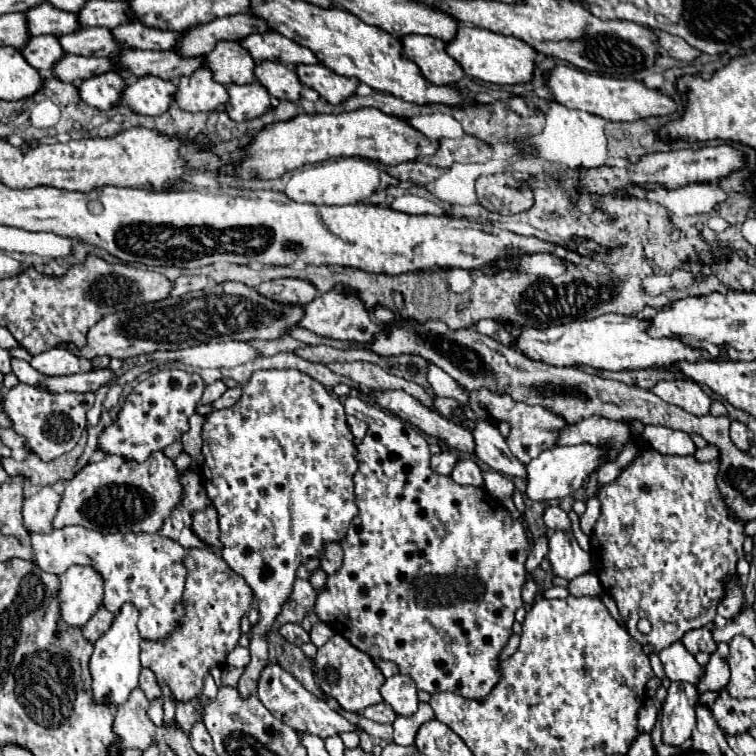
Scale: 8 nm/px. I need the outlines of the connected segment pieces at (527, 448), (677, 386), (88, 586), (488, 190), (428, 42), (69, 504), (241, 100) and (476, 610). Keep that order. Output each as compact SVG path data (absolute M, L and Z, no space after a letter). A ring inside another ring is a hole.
M479 389L479 391L469 391L469 399L465 405L459 405L457 409L453 409L453 413L457 417L461 417L469 429L475 429L477 421L489 421L489 419L501 419L507 421L511 427L511 433L507 437L507 445L511 449L511 453L521 461L521 463L529 463L531 459L535 459L541 451L557 445L559 441L559 431L567 425L567 421L555 413L551 413L547 407L541 405L527 405L521 401L513 401L513 397L509 393L493 393L489 389Z
M659 381L649 391L691 415L707 415L711 407L711 397L707 397L695 381Z
M73 565L59 579L61 617L67 625L83 627L103 601L103 577L89 565Z
M489 175L477 179L477 195L481 197L481 205L489 211L501 215L521 213L533 207L533 191L525 189L525 193L517 193L517 189L509 189L505 181L523 181L521 175L517 179L513 175Z
M405 35L403 37L403 53L413 63L419 65L421 73L429 83L435 85L455 85L463 79L461 65L447 55L445 41L437 37L423 35Z
M161 451L151 453L149 459L141 465L129 465L121 461L121 457L105 457L99 463L83 467L73 479L65 483L59 511L53 519L53 527L61 529L67 525L79 525L79 527L93 529L99 533L113 533L113 525L115 525L119 531L157 533L165 517L171 513L171 509L181 503L181 483L177 481L177 477L179 477L179 471L175 469L173 461L169 461Z
M259 81L253 85L231 85L227 91L229 101L225 111L233 121L255 119L269 109L269 93Z
M347 397L343 401L343 407L345 407L347 415L355 415L357 419L361 419L361 421L365 421L369 425L367 437L357 445L359 469L357 469L357 473L353 477L353 481L355 481L355 501L357 501L359 513L353 519L349 531L347 531L347 539L341 543L343 553L345 553L343 567L333 577L327 577L327 585L325 585L323 591L317 591L317 605L315 605L313 611L321 617L323 623L327 623L335 633L341 633L357 649L365 651L371 657L381 657L381 659L397 663L401 673L409 675L415 681L417 689L423 689L427 693L451 691L451 693L457 693L457 695L463 695L463 697L473 697L473 699L487 697L489 689L493 689L493 685L497 683L497 677L501 677L501 673L499 673L499 653L507 645L507 641L509 641L509 637L513 633L511 627L513 627L513 621L515 621L515 611L523 605L521 587L525 583L525 559L527 559L527 555L529 555L529 551L533 547L529 537L527 537L527 531L519 521L511 519L509 513L499 505L501 501L491 497L485 489L471 487L471 485L467 485L467 487L455 485L451 481L451 477L433 473L431 467L429 467L429 459L431 459L429 445L423 439L423 435L417 433L415 427L411 427L407 421L399 419L397 415L391 415L387 411L377 409L375 405L369 405L359 397ZM427 509L431 509L433 517L437 517L439 521L431 519ZM427 547L433 547L433 551L423 559L423 555L427 553Z

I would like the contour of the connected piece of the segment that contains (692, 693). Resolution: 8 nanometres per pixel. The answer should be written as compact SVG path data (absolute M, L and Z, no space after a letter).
M673 681L667 689L669 695L663 703L663 741L667 745L683 745L691 739L695 729L695 705L699 703L699 693L693 683Z

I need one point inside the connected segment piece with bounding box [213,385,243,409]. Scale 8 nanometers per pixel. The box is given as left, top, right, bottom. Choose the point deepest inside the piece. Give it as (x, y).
(231, 396)

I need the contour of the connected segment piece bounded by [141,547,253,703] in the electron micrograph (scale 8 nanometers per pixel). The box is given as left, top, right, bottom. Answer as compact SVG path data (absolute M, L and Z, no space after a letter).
M191 547L187 549L183 557L183 565L187 569L187 585L183 593L183 605L185 605L185 617L181 619L181 625L167 637L167 639L143 639L141 641L141 665L149 667L159 683L167 683L167 687L173 691L177 701L193 701L201 695L203 681L209 675L213 667L225 667L227 655L237 647L237 641L241 637L241 617L247 613L247 609L253 605L253 591L249 589L247 581L243 577L237 577L225 561L221 561L219 555L213 553L211 547Z

